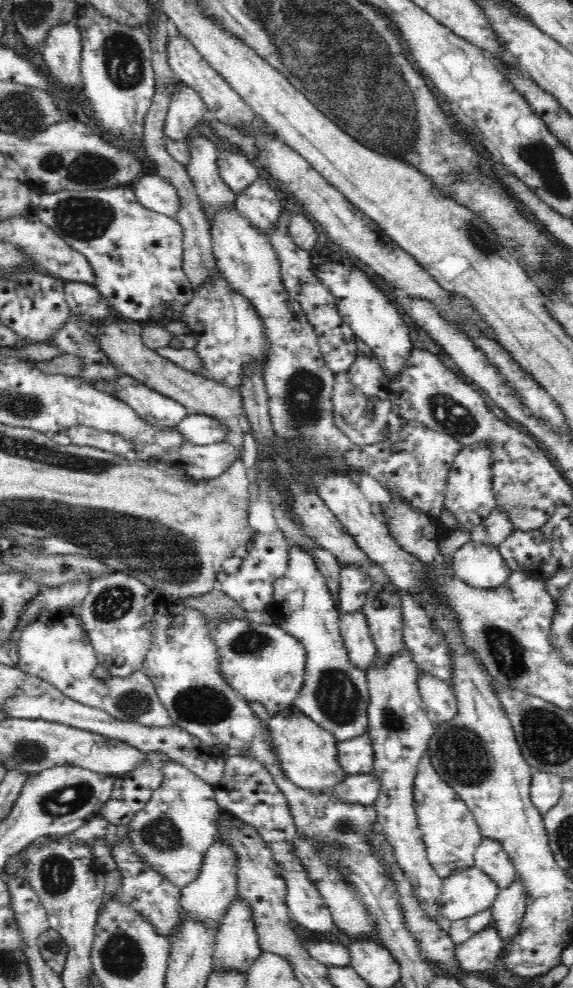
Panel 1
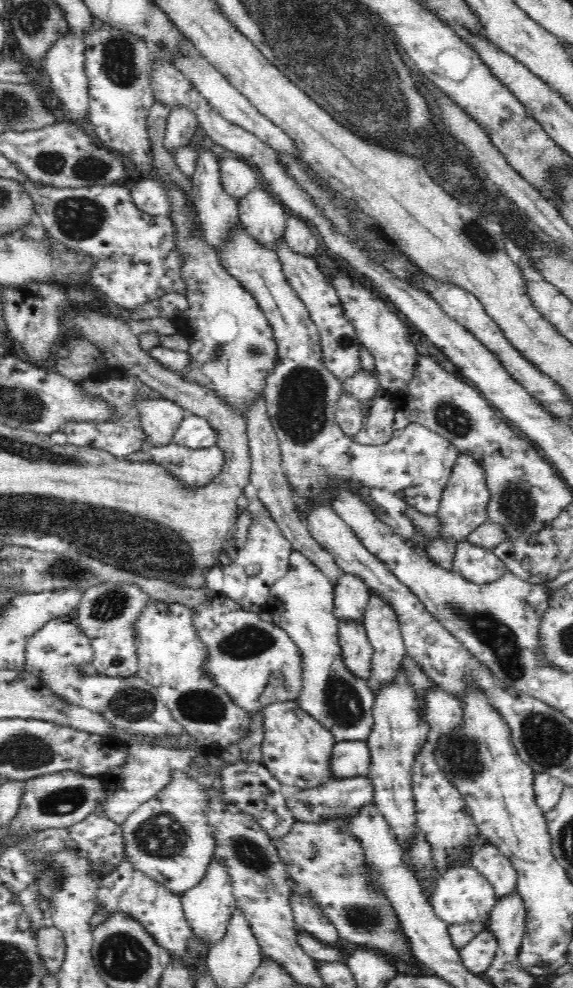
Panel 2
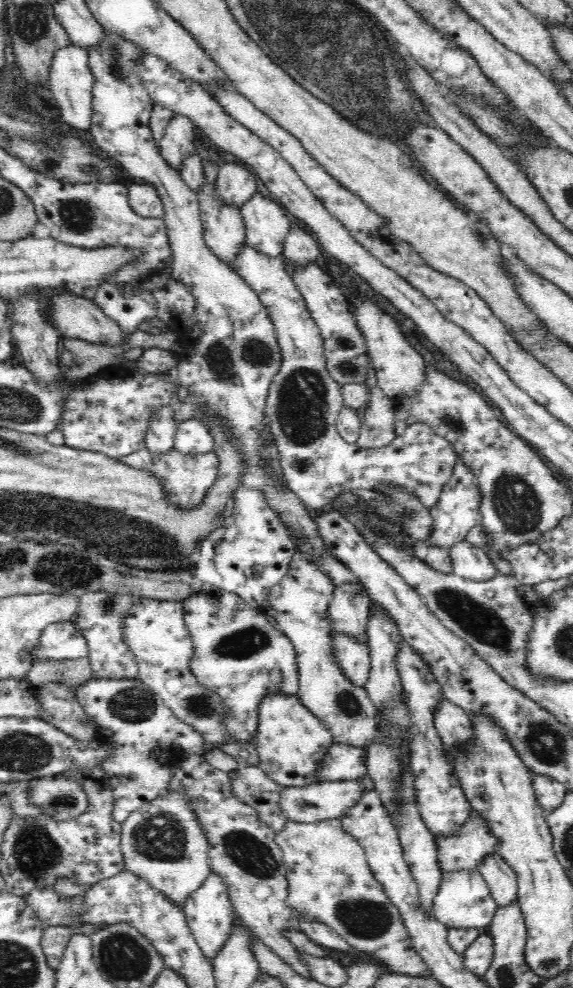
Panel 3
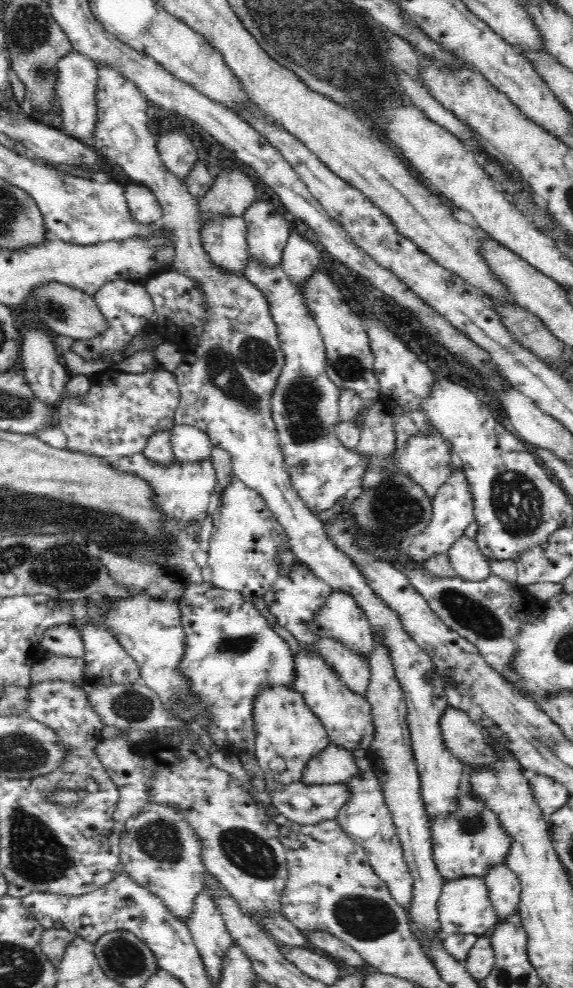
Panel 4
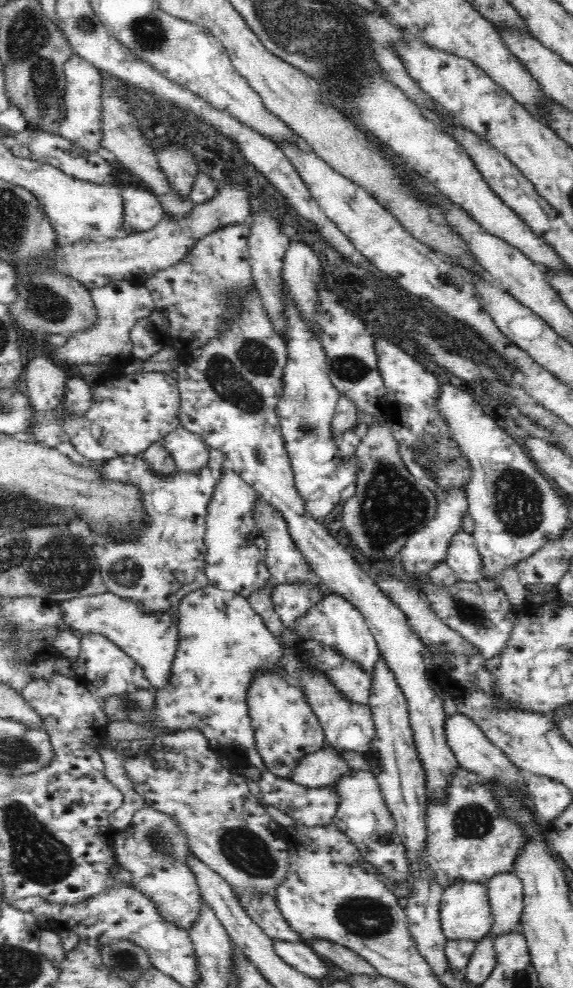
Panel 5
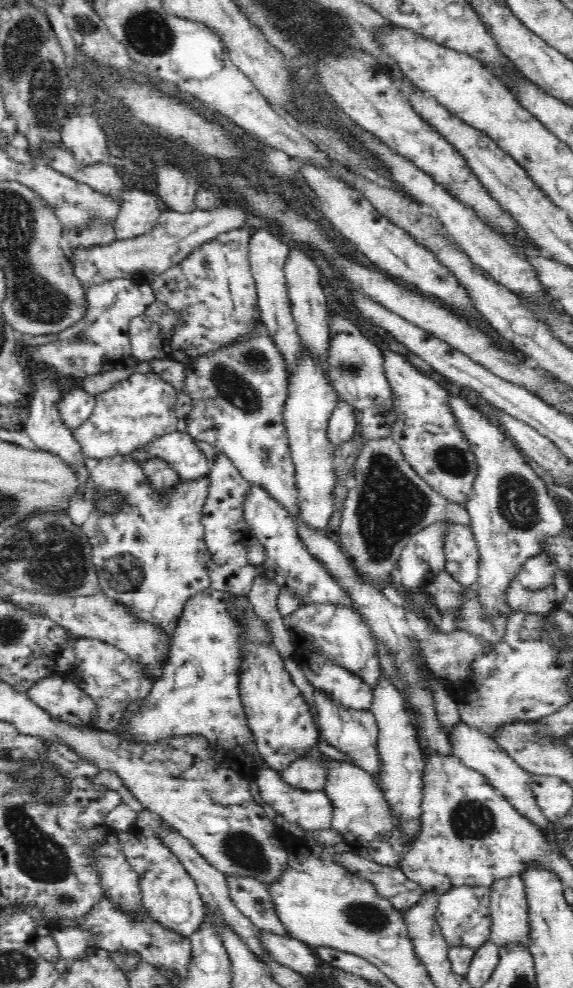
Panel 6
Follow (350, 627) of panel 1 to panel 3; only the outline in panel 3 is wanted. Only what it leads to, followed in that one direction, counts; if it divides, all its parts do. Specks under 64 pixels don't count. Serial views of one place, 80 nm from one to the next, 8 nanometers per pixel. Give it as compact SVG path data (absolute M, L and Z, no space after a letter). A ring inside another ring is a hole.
M336 632L331 642L337 664L356 685L365 686L371 669L370 649L366 640Z

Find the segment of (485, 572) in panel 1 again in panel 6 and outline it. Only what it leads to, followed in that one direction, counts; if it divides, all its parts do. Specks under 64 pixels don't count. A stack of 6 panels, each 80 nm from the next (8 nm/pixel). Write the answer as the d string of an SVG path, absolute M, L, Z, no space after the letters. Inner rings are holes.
M450 523L443 549L445 569L460 585L470 588L479 577L479 550L471 525Z

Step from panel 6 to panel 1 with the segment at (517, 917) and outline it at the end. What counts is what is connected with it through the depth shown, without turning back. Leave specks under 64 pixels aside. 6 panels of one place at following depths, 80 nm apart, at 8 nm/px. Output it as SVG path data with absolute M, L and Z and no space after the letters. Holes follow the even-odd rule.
M483 836L475 850L474 866L491 876L500 889L507 888L516 878L515 865L500 842Z

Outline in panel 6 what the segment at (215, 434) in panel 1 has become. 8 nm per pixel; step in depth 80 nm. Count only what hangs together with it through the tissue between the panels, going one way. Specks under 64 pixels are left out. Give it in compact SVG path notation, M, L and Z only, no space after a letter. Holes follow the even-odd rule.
M183 428L157 438L148 448L142 447L131 453L142 463L149 454L163 458L176 470L182 480L200 478L210 471L210 462L204 452L198 448L198 441Z

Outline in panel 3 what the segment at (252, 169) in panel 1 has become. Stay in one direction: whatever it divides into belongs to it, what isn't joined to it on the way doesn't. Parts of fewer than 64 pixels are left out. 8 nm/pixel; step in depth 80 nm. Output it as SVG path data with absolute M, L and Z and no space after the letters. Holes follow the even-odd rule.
M224 162L219 168L215 187L221 200L240 208L256 194L256 182L257 175L250 168L244 168L238 162Z

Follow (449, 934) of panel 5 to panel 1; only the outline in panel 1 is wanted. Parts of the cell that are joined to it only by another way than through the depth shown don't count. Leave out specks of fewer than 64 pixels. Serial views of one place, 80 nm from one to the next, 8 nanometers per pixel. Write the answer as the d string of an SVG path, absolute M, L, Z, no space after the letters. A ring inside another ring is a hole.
M475 866L443 879L443 883L439 907L450 922L491 908L500 890L491 876Z

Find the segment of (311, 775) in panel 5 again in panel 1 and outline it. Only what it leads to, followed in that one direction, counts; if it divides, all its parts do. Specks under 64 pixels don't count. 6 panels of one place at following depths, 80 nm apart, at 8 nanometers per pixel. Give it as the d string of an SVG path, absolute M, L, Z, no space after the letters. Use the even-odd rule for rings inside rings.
M368 733L337 742L340 766L348 775L369 774L374 771L374 748Z

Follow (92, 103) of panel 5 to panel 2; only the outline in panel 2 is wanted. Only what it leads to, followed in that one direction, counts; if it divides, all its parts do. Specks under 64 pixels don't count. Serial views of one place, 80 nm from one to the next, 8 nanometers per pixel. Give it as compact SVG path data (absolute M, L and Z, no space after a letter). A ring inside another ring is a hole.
M68 30L66 34L58 34L54 44L48 48L42 64L50 76L54 94L62 100L62 110L72 120L82 120L89 114L88 78L84 73L84 41L83 37Z

